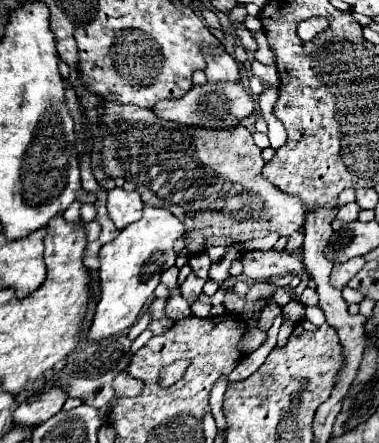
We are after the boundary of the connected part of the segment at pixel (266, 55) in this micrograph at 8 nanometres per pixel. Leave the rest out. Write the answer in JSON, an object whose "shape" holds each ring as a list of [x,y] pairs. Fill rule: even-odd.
{"shape":[[[254,33],[254,35],[256,35],[256,41],[258,41],[258,51],[256,51],[254,57],[264,65],[274,65],[276,59],[274,59],[274,53],[272,53],[272,49],[268,45],[266,35],[264,33]]]}

